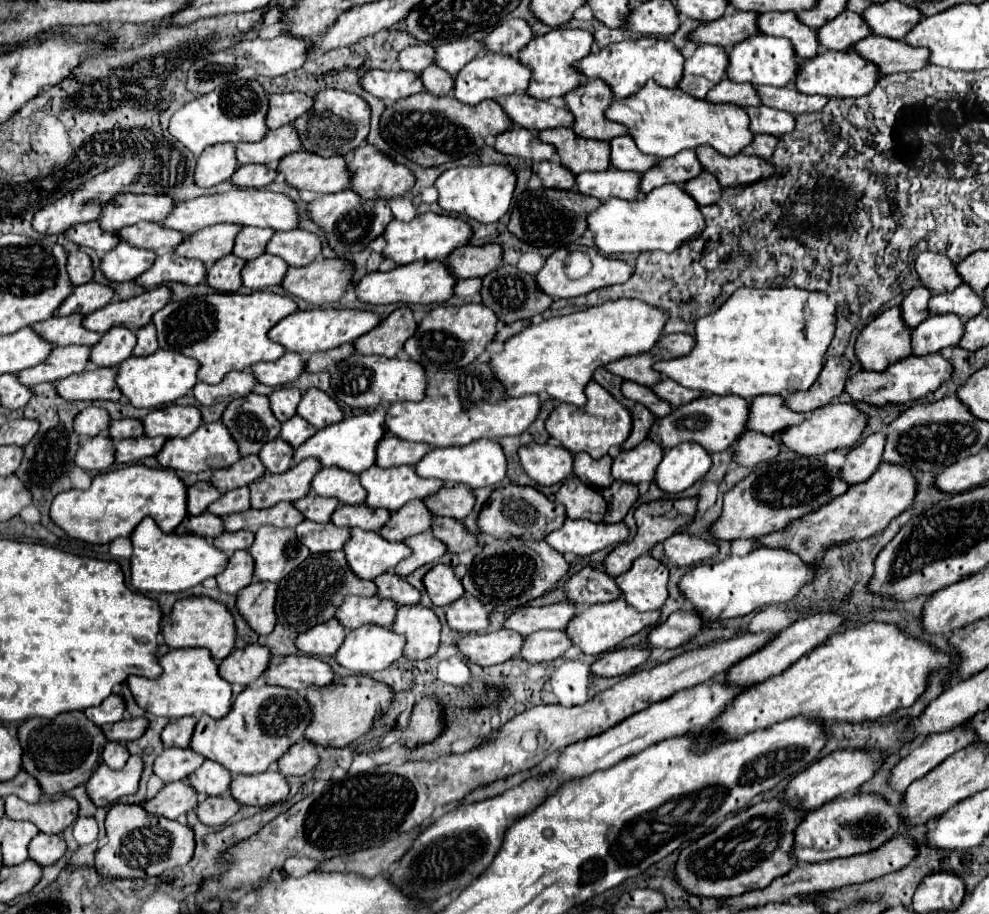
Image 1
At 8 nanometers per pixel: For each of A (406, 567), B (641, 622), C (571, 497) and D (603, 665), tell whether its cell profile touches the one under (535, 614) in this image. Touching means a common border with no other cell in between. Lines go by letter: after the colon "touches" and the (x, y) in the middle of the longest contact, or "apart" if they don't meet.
A: apart
B: touches (571, 619)
C: apart
D: apart

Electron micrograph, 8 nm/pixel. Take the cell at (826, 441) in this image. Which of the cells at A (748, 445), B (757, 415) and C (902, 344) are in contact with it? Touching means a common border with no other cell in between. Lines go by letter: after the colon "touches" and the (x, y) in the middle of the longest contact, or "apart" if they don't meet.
A: touches (778, 442)
B: touches (792, 426)
C: apart

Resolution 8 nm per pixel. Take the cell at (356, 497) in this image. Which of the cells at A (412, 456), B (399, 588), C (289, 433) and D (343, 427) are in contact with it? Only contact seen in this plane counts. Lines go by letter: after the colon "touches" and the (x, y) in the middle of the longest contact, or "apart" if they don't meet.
A: apart
B: apart
C: apart
D: touches (340, 469)

